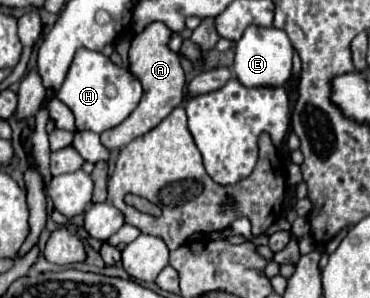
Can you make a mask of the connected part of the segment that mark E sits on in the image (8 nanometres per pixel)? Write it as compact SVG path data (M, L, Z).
M247 27L235 47L233 71L245 87L283 87L291 77L293 45L285 31L275 27Z

